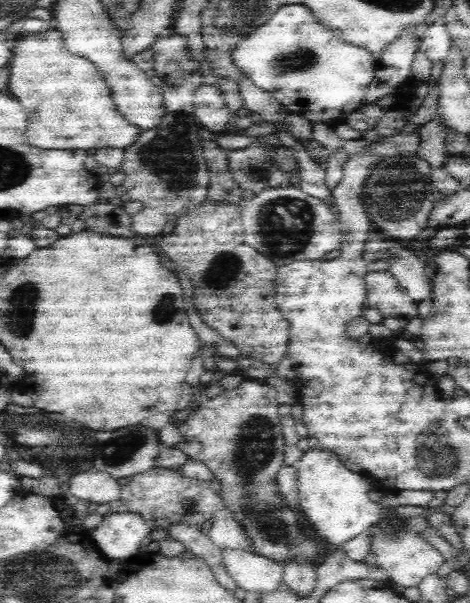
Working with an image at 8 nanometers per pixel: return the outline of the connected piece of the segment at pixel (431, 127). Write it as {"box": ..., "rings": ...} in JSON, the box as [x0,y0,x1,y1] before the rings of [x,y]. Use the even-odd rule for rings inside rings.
{"box":[415,115,450,170],"rings":[[[437,115],[425,125],[420,125],[418,129],[419,147],[415,155],[429,162],[432,170],[441,168],[450,156],[445,148],[445,134],[442,127],[443,121]]]}

